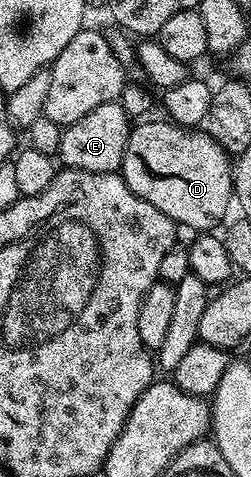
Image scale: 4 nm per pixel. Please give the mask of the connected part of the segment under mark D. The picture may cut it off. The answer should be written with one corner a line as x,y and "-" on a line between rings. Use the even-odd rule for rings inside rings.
141,121
141,123
132,128
127,137
127,149
123,153
123,161
119,168
119,174
124,179
126,185
131,189
131,193
135,193
137,199
147,201
151,205
155,205
155,209
159,209
159,213
163,213
166,219
172,219
174,224
180,225
182,228
190,227
190,232
193,233
205,233
220,221
225,215
225,210
228,209
229,203
234,202
235,196
233,194
233,168
234,164
231,162
231,156
229,152
217,143
217,140
212,139
204,130
190,129
188,127
178,127
176,123
172,121
164,121
165,123
145,123
149,121

